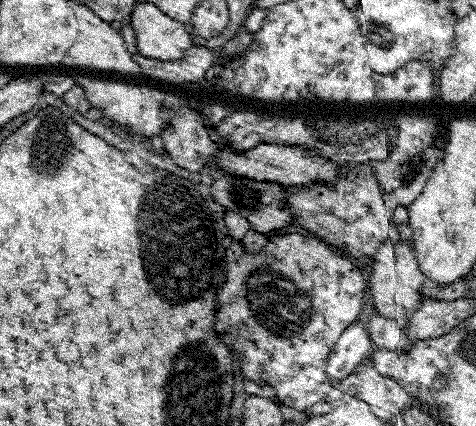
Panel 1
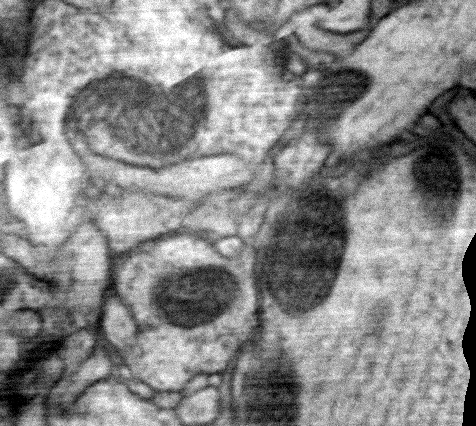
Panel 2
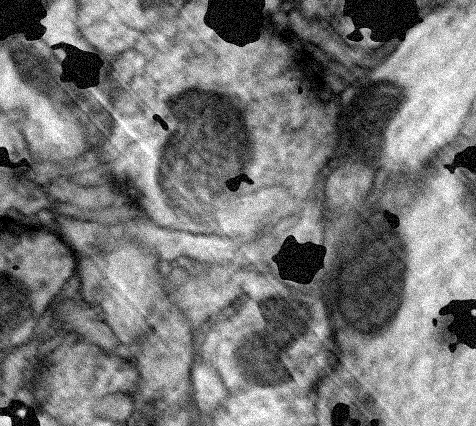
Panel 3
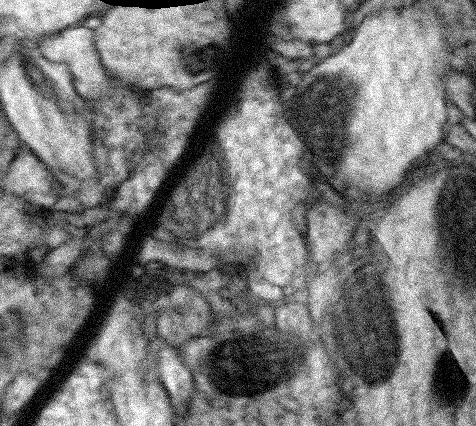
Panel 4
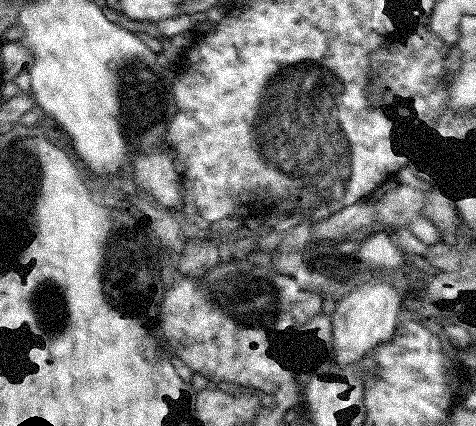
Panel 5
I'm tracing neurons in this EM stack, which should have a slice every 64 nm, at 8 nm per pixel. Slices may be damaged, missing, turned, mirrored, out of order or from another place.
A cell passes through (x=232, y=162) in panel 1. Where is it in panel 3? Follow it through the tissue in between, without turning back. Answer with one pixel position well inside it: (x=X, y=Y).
(x=259, y=213)

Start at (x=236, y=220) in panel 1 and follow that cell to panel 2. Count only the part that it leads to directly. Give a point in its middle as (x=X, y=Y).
(x=250, y=225)

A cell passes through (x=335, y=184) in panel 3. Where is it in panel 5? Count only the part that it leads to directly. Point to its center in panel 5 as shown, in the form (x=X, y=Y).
(x=154, y=175)

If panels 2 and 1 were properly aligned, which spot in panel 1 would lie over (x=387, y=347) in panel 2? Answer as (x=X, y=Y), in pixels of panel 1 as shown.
(x=83, y=336)

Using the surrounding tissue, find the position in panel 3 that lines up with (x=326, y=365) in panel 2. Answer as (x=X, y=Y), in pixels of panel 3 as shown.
(x=406, y=377)

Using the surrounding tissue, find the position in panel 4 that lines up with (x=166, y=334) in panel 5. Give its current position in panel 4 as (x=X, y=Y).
(x=334, y=406)

